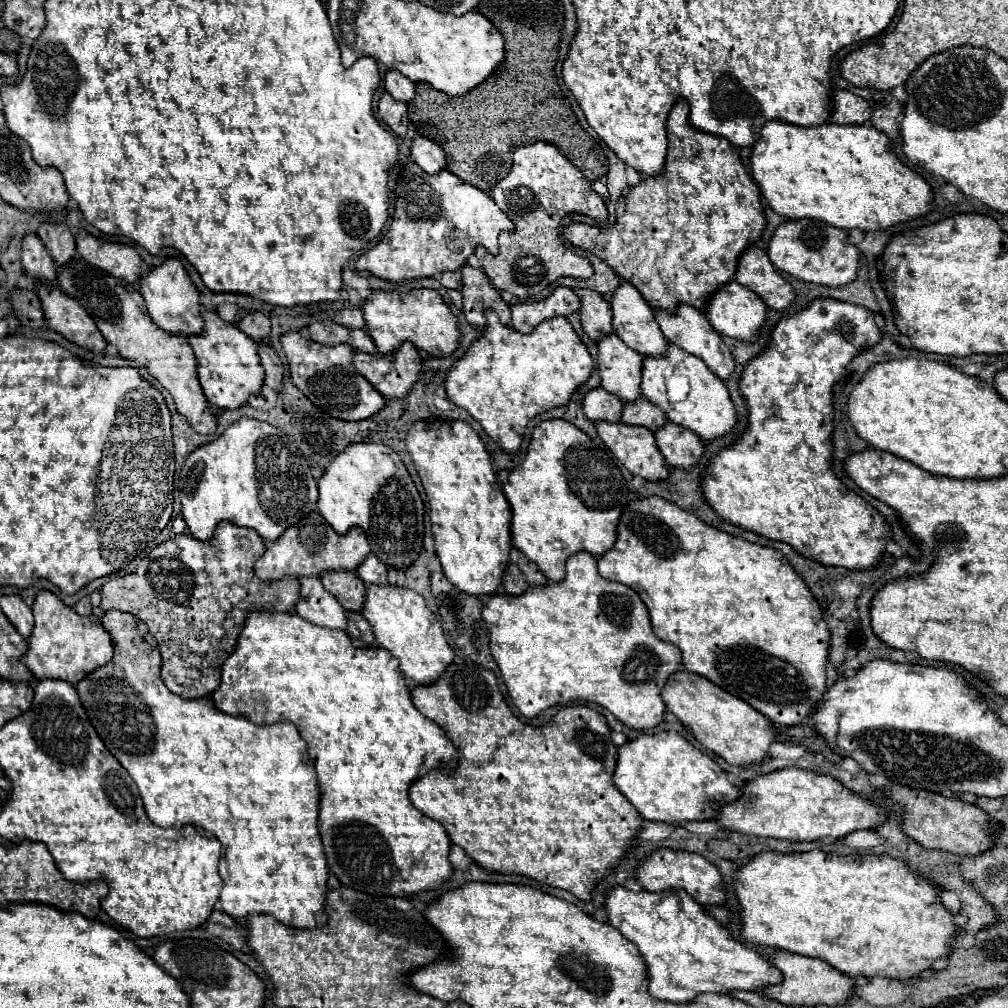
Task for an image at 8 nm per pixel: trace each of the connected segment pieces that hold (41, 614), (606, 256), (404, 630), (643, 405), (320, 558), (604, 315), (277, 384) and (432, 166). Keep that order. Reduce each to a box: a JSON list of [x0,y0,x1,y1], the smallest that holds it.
[[24,590,112,686],[564,102,766,312],[362,584,454,686],[622,396,668,432],[256,512,370,580],[574,290,614,342],[258,344,286,394],[410,140,444,174]]

